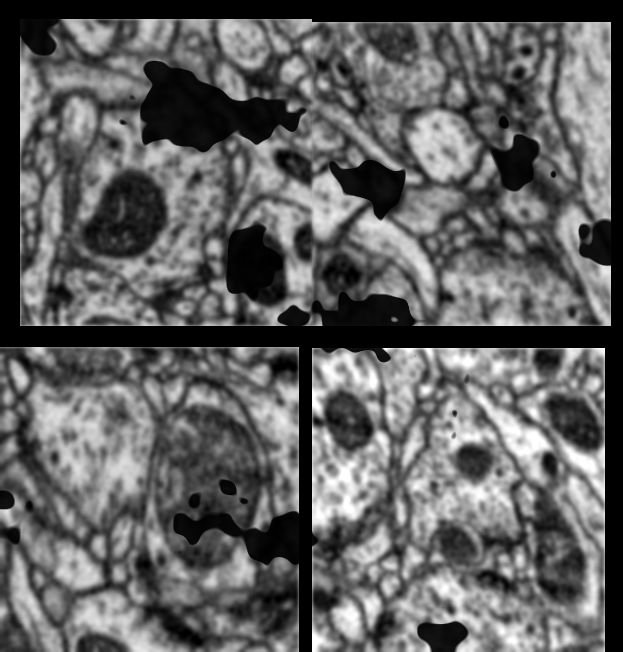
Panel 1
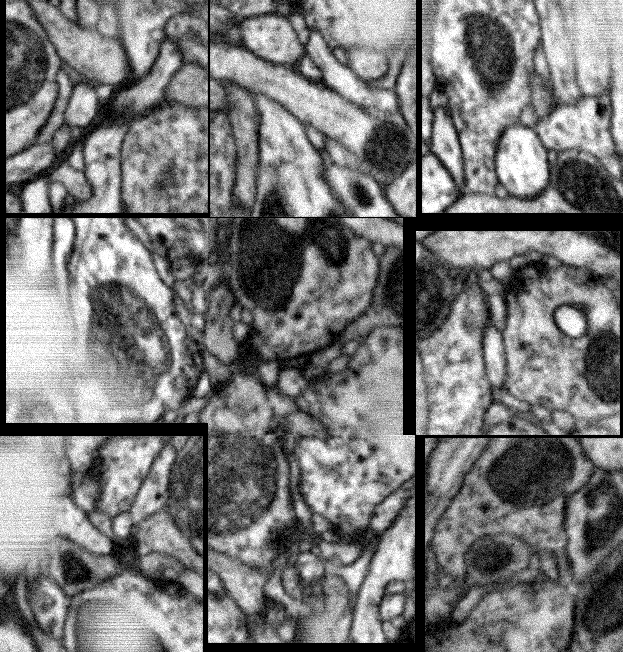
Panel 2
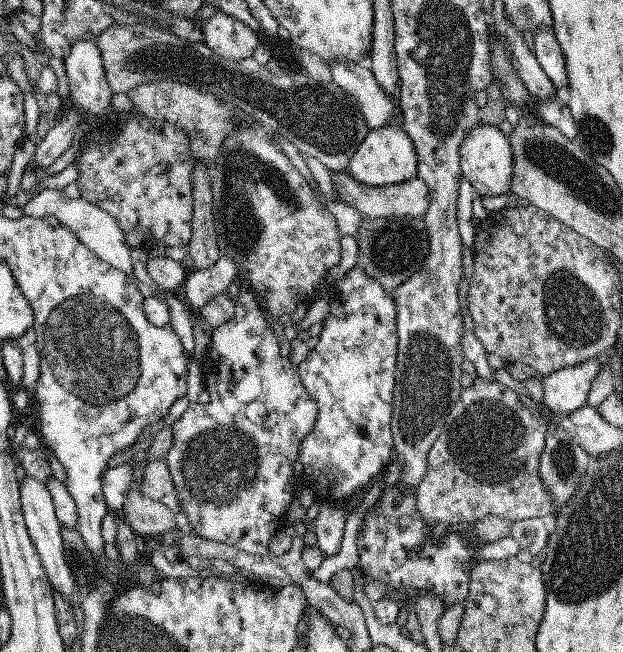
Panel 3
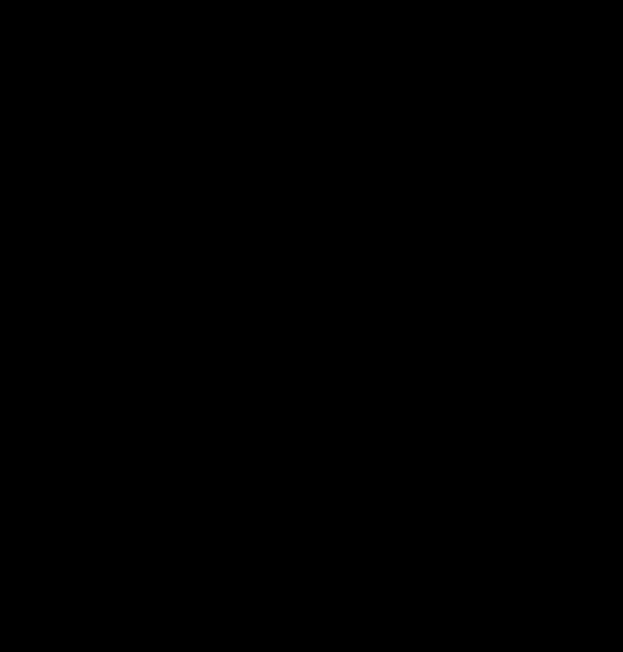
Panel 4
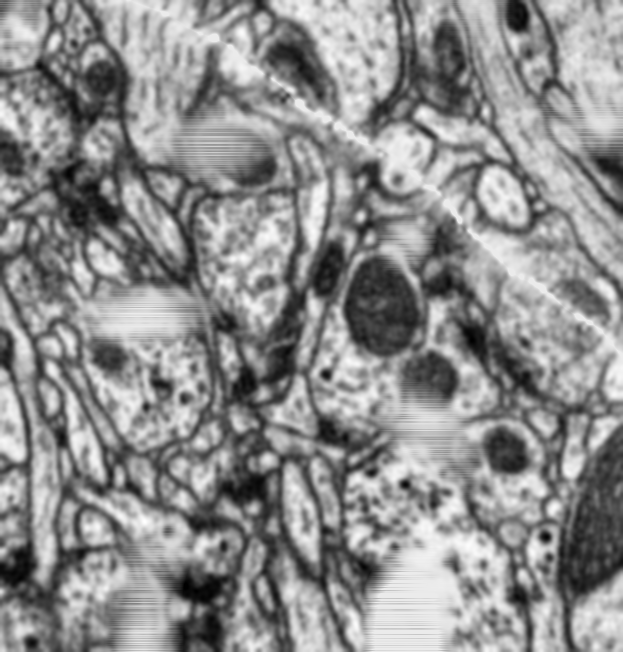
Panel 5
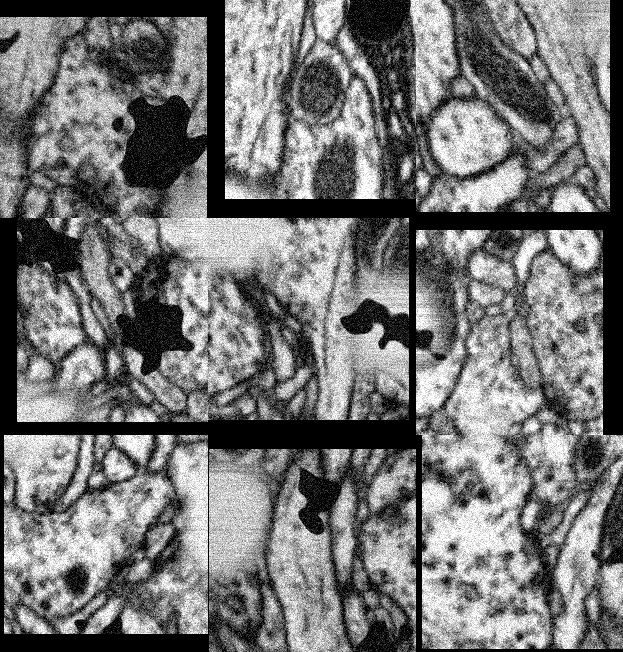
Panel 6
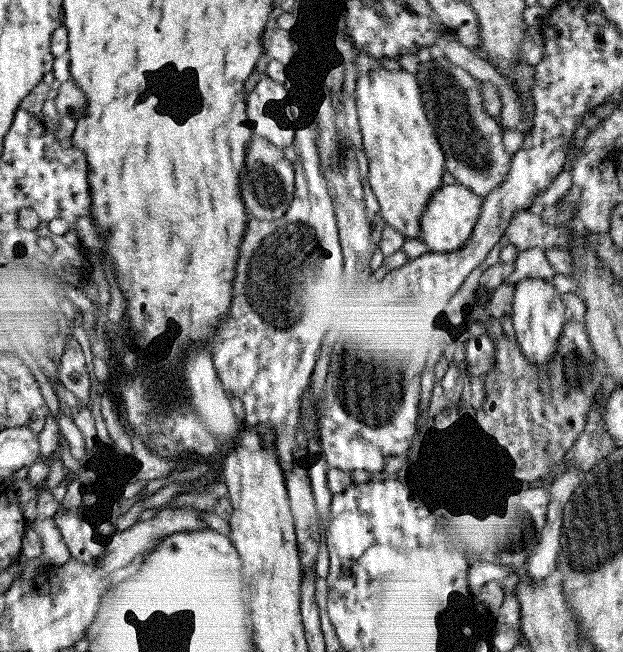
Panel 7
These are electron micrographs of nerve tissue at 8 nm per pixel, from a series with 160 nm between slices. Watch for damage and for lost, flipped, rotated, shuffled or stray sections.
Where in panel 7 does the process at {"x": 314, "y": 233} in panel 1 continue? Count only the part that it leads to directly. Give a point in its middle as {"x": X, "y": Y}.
{"x": 452, "y": 213}

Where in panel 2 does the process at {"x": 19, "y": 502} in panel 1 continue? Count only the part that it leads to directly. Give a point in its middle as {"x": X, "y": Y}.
{"x": 66, "y": 521}

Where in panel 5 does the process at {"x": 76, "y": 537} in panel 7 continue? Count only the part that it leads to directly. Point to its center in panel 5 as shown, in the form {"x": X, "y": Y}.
{"x": 88, "y": 454}

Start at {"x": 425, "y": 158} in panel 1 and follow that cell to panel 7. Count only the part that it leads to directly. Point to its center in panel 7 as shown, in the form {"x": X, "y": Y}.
{"x": 537, "y": 315}

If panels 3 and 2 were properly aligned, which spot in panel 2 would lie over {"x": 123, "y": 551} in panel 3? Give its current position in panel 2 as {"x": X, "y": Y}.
{"x": 117, "y": 556}

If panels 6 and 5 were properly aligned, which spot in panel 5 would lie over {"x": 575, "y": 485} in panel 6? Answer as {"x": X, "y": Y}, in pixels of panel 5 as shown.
{"x": 536, "y": 492}

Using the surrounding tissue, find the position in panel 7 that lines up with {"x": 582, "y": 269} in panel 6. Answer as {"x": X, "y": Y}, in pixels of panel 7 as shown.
{"x": 532, "y": 323}

